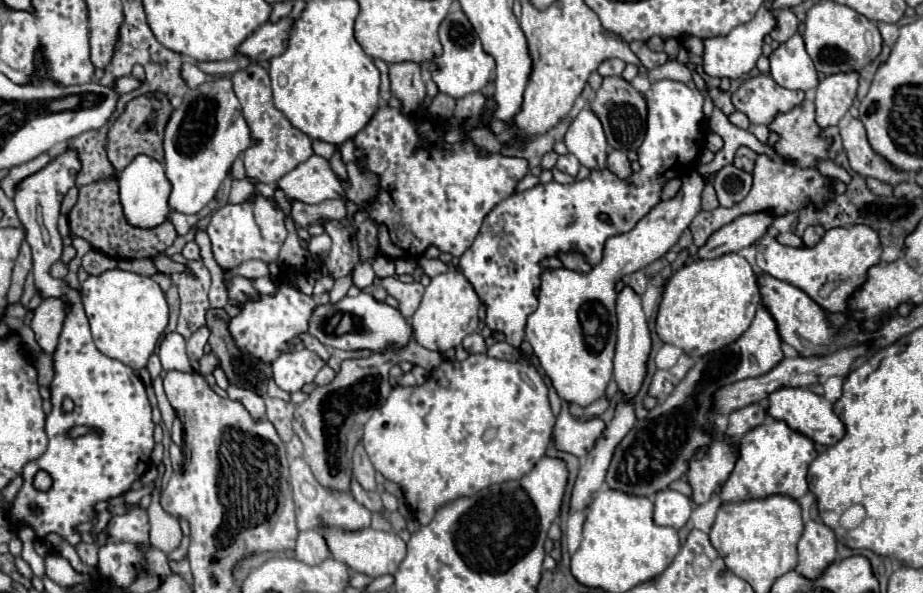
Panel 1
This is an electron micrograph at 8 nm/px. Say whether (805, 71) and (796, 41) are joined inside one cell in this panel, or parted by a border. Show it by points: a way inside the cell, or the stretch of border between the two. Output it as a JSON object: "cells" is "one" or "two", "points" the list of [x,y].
{"cells":"one","points":[[800,56]]}

